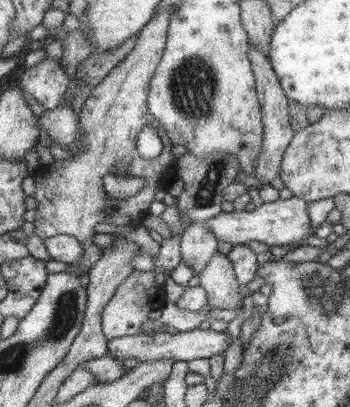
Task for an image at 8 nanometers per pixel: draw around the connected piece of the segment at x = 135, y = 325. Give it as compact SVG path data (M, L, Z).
M134 270L126 281L120 284L116 294L109 300L103 312L103 331L108 340L141 333L143 331L141 324L143 324L143 320L147 320L149 312L162 308L165 304L166 294L163 287L155 283L156 273L157 271L143 272Z

